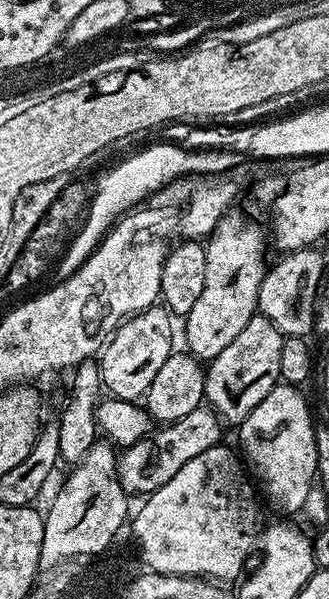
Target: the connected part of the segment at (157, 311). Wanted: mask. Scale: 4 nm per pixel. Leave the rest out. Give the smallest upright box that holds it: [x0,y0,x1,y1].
[98,305,173,401]

